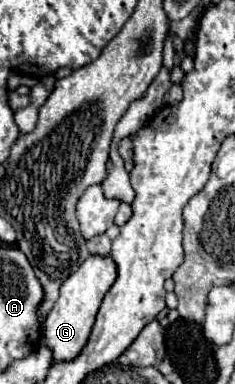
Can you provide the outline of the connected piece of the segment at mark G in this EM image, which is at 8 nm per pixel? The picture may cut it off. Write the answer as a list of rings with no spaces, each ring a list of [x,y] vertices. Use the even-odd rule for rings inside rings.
[[[89,256],[81,266],[67,276],[67,280],[61,284],[59,298],[53,306],[53,310],[45,318],[45,330],[41,334],[41,344],[49,346],[53,350],[53,360],[73,360],[79,356],[83,346],[89,340],[89,332],[93,328],[99,304],[105,296],[105,292],[113,286],[113,280],[117,280],[117,264],[111,256]]]

